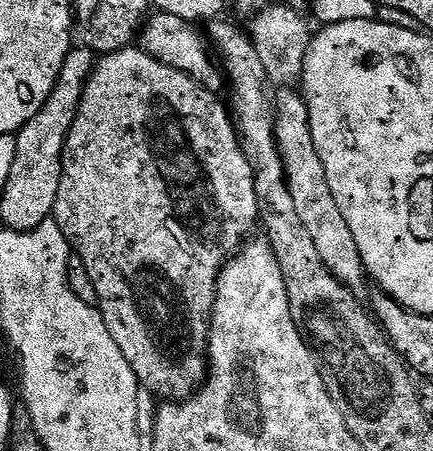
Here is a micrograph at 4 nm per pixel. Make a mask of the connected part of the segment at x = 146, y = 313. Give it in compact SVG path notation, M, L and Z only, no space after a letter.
M128 48L104 54L96 61L95 71L85 84L69 136L63 144L63 171L57 188L53 221L67 237L67 245L85 260L85 269L93 279L93 288L97 288L97 309L113 340L117 340L117 348L121 348L125 360L129 360L129 368L133 368L140 387L163 400L186 400L206 382L209 373L207 341L211 335L219 273L223 265L239 253L245 240L252 237L251 229L260 221L255 173L253 168L249 168L249 160L245 160L243 143L235 131L228 107L224 103L222 106L215 98L218 97L212 91L206 90L185 72L177 72L177 68L161 64L161 60L153 60L153 56L141 49Z

